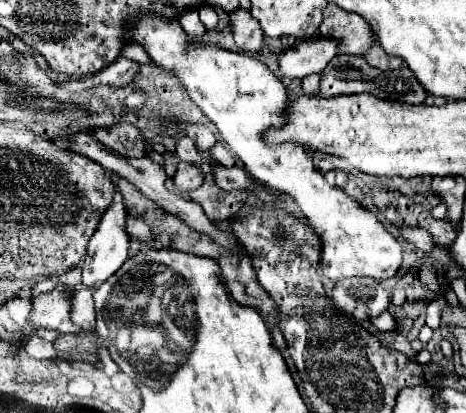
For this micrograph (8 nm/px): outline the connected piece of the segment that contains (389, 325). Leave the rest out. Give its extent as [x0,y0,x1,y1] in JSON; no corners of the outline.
[371,311,395,333]

